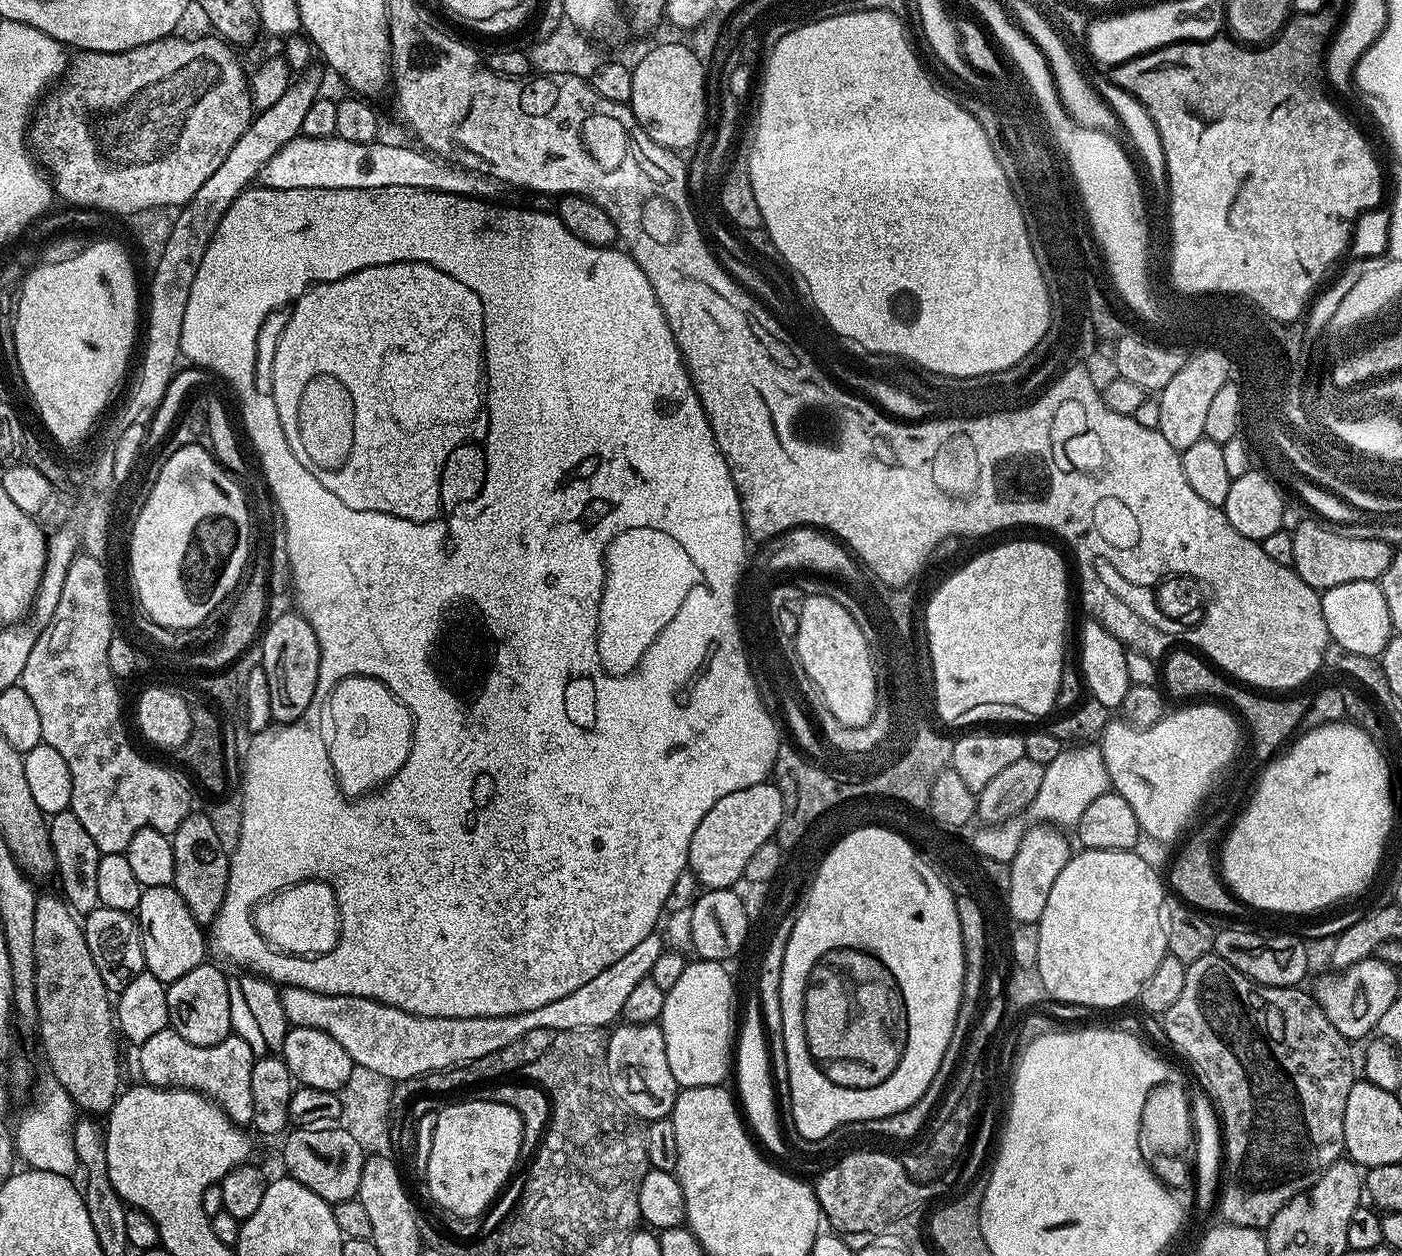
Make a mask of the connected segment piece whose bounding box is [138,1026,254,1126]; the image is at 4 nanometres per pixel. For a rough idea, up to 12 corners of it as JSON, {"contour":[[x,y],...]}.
{"contour":[[170,1026],[139,1045],[143,1083],[207,1097],[251,1125],[242,1038],[194,1046]]}

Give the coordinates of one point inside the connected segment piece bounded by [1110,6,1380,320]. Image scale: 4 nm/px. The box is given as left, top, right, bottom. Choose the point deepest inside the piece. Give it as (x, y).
(1267, 178)

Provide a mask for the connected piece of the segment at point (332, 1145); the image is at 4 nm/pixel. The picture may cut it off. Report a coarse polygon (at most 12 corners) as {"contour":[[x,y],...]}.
{"contour":[[296,1126],[285,1170],[330,1205],[357,1199],[366,1153],[343,1126]]}

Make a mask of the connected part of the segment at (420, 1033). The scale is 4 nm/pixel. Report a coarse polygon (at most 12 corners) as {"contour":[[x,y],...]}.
{"contour":[[653,934],[574,994],[510,1016],[415,1016],[361,996],[279,989],[391,1082],[486,1058],[526,1030],[604,1030],[649,979]]}

